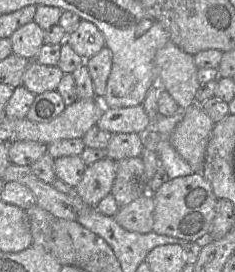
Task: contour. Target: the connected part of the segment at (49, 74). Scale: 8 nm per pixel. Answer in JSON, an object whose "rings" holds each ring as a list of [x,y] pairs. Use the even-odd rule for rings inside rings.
{"rings":[[[32,60],[23,75],[22,85],[34,94],[42,94],[57,90],[63,75],[58,65],[44,65]]]}

